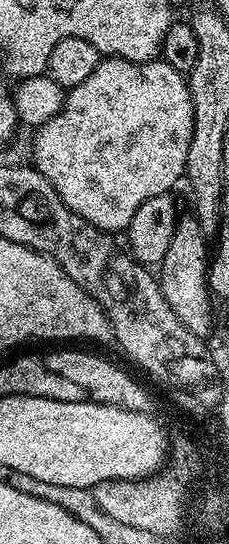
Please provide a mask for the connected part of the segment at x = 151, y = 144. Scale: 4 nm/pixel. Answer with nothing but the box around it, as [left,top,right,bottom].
[31,56,194,234]

